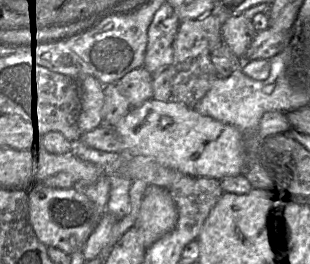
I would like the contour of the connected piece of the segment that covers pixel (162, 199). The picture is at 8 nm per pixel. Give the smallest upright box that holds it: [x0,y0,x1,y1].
[134,185,178,248]

